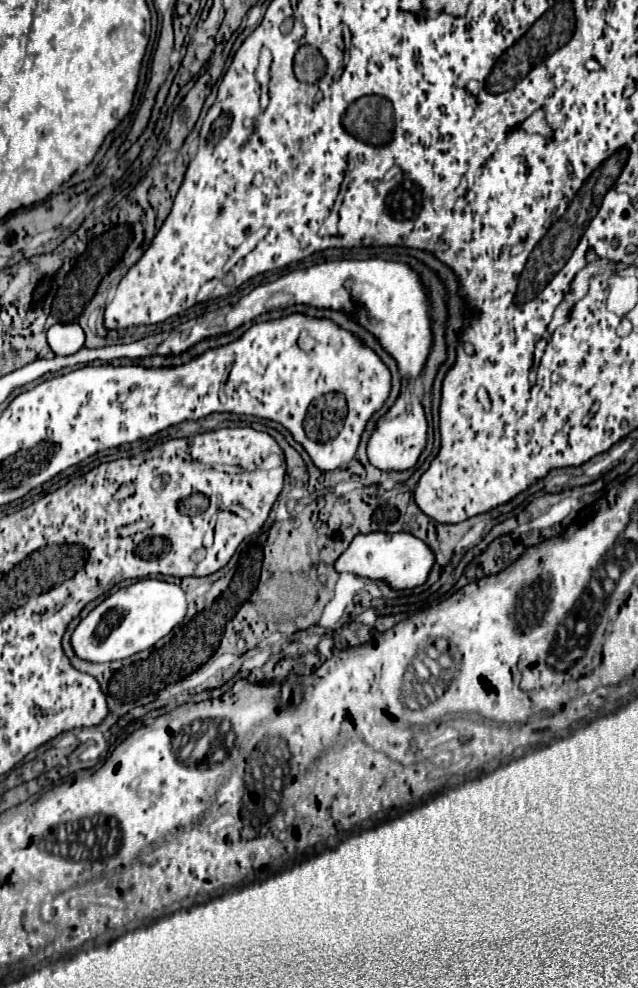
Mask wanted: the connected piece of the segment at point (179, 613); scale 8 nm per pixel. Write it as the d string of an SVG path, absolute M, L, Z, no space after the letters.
M140 579L128 587L118 589L98 603L74 629L70 645L76 657L92 663L106 663L126 659L152 647L158 639L168 635L178 623L182 623L186 613L184 591L166 581Z

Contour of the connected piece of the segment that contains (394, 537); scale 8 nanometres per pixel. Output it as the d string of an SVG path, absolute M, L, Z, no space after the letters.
M364 533L356 535L348 549L336 559L338 573L356 573L368 579L384 579L394 589L410 589L422 585L434 565L434 553L410 533Z

